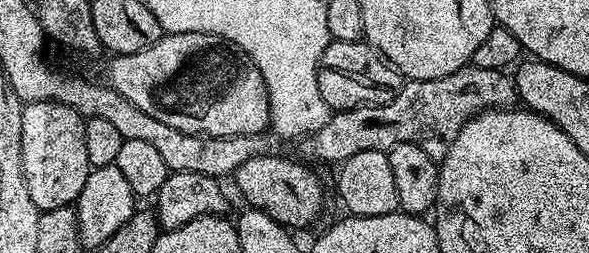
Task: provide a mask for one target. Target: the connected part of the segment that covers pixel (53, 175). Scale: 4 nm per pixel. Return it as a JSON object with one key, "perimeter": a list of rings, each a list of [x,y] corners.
{"perimeter":[[[28,103],[23,111],[23,171],[27,175],[27,187],[31,200],[39,210],[72,206],[87,183],[91,166],[87,159],[87,147],[83,139],[84,120],[71,107],[59,103]]]}

